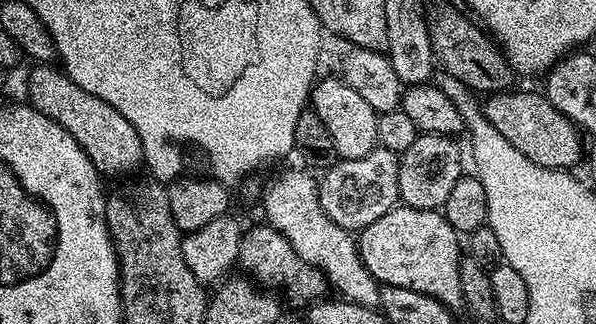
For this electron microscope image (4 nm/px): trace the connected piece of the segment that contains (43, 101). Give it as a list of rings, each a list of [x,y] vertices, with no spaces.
[[[38,63],[32,69],[28,75],[29,104],[70,132],[101,176],[123,178],[141,168],[144,159],[142,141],[134,125],[120,111],[98,96],[83,91],[61,68],[53,64]]]

